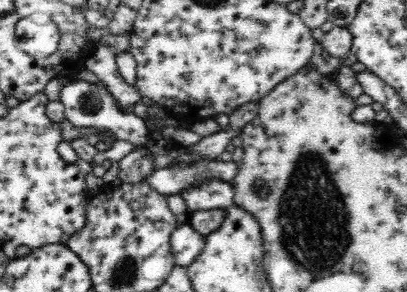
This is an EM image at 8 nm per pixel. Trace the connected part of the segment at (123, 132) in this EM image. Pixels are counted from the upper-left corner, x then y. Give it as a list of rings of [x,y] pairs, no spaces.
[[[83,79],[71,80],[63,85],[59,92],[59,101],[64,107],[64,118],[69,120],[76,127],[93,126],[93,128],[106,128],[111,130],[119,140],[128,140],[133,144],[147,144],[149,129],[145,119],[139,118],[132,113],[122,113],[117,110],[115,99],[103,84],[96,85]]]

